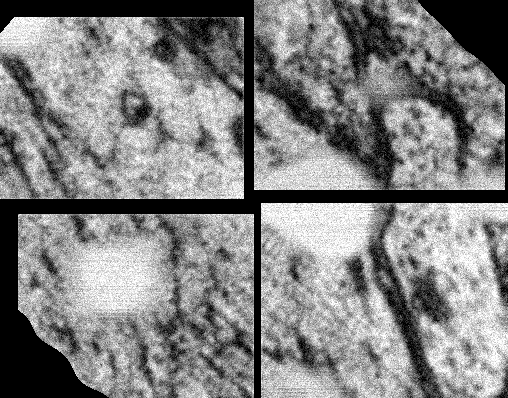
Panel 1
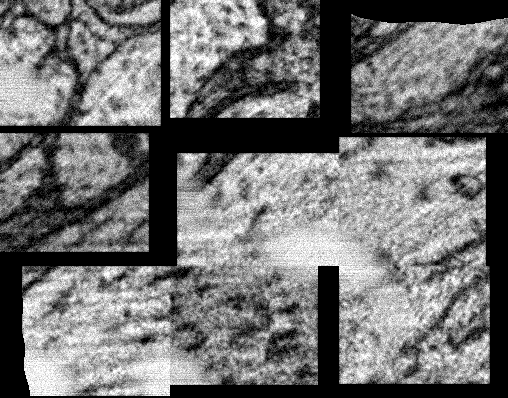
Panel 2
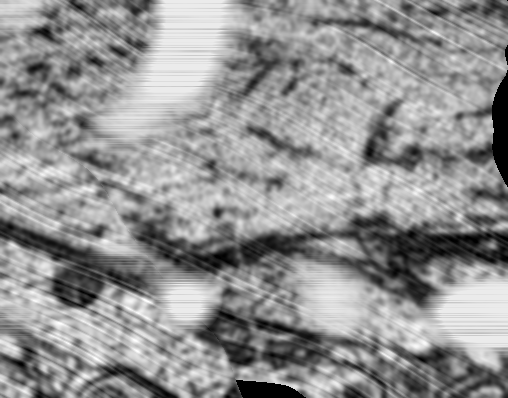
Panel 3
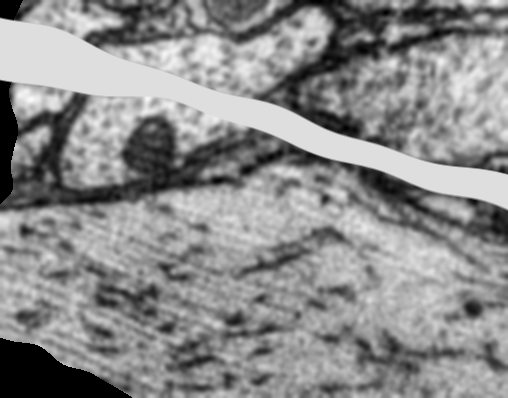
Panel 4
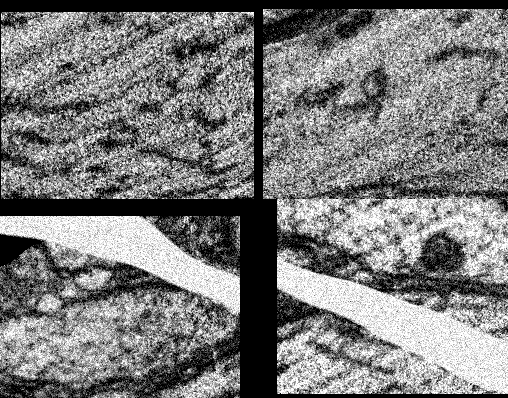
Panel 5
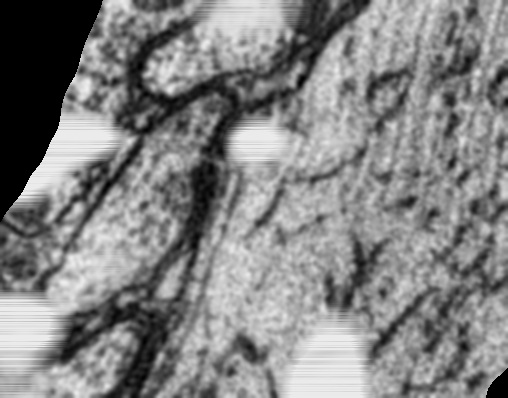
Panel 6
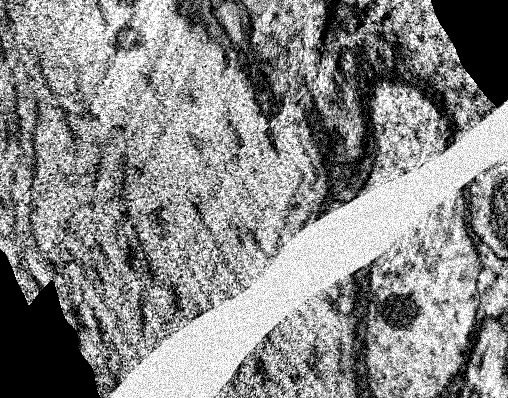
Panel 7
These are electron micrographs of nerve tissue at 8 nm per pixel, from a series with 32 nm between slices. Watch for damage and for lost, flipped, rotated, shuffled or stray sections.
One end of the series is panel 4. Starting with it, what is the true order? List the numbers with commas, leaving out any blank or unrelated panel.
4, 6, 3, 5, 7, 2, 1

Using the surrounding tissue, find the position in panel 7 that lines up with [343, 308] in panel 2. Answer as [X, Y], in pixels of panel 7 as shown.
[101, 182]

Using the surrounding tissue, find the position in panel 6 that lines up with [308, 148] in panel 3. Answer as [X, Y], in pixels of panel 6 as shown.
[268, 279]

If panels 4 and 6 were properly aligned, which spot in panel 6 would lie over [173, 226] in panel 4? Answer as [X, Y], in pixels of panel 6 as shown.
[363, 52]

